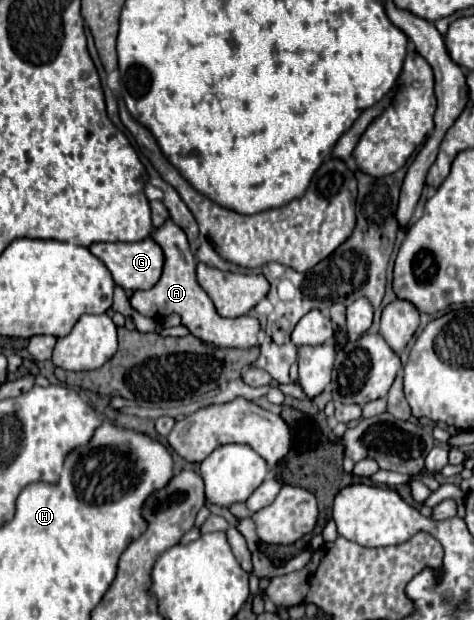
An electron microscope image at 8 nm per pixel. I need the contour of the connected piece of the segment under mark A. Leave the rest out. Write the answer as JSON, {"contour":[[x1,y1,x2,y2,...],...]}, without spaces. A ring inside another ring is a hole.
{"contour":[[166,220,150,236,158,242,158,246,164,252,164,270,162,270,160,280,150,290,132,294,132,298,130,298,132,308,148,318,162,318,166,314,178,314,182,318,182,326,186,326,190,330,190,334,194,334,202,342,210,342,218,348,256,346,258,330,260,330,258,320,252,316,238,316,238,318,218,316,212,300,196,282,196,262,194,262,194,256,190,252,190,246,188,246,188,240,186,240,186,234,182,232,182,228,178,228,172,220]]}

